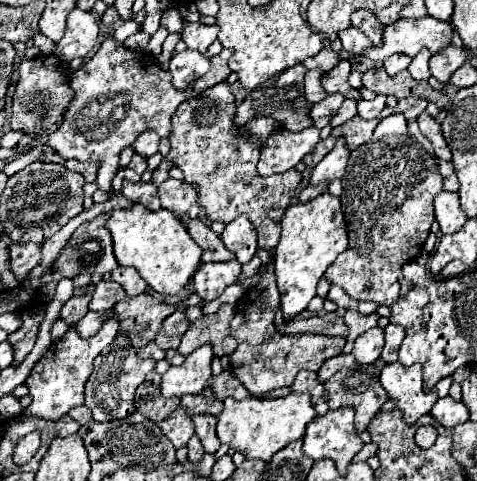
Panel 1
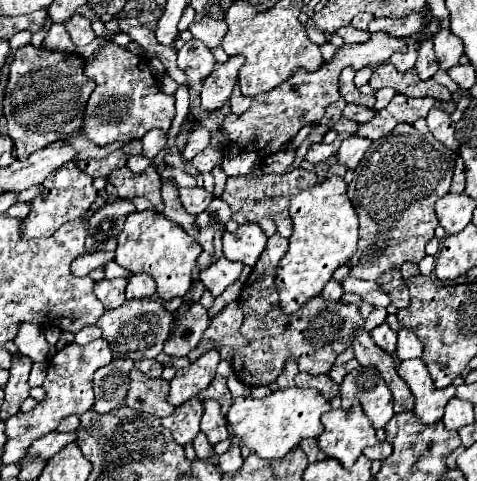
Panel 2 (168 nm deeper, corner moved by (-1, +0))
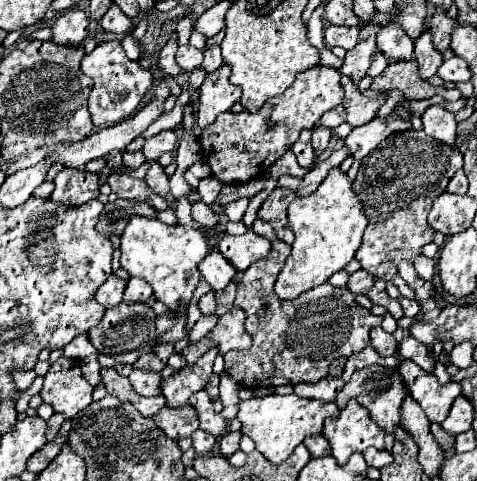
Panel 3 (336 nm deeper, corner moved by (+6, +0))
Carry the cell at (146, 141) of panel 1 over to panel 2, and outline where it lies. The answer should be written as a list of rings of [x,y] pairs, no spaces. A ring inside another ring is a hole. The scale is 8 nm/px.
[[[150,129],[142,137],[142,155],[152,159],[164,145],[166,145],[166,133],[160,131],[160,129]]]

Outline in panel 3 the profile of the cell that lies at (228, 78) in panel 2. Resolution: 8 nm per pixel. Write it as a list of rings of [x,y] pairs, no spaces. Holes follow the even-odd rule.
[[[221,65],[221,69],[207,75],[199,93],[199,111],[197,125],[205,129],[211,125],[219,113],[229,111],[241,97],[241,87],[229,83],[229,67]]]

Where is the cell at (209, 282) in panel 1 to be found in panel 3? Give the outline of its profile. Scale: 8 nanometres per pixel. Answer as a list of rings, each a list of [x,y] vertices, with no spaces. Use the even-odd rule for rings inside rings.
[[[213,249],[211,253],[207,253],[207,257],[199,263],[199,271],[213,291],[225,289],[231,283],[233,275],[237,273],[235,267],[219,253],[219,249]]]

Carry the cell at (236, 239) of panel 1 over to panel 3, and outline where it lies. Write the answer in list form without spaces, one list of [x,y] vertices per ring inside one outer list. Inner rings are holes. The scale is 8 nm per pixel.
[[[247,231],[237,237],[225,233],[219,241],[219,251],[223,253],[223,257],[229,259],[229,263],[237,271],[245,271],[251,263],[265,259],[269,255],[271,243],[253,231]]]

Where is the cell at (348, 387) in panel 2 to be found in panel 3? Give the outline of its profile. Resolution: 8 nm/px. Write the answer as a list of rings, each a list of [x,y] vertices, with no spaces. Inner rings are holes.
[[[365,367],[353,373],[351,381],[341,389],[341,393],[337,395],[335,403],[339,405],[339,409],[345,409],[349,399],[359,401],[365,409],[369,409],[369,413],[373,415],[373,421],[377,421],[383,429],[387,429],[389,433],[395,433],[395,429],[401,425],[401,403],[407,397],[407,387],[403,383],[403,377],[399,373],[399,369],[391,369],[391,367]]]

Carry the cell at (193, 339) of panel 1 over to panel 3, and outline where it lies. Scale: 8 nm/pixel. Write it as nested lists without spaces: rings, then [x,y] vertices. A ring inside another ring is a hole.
[[[233,307],[229,313],[219,317],[215,329],[207,333],[199,343],[187,345],[183,351],[187,363],[195,363],[205,351],[217,347],[221,355],[225,355],[231,349],[249,349],[251,347],[251,337],[243,327],[245,323],[245,311]]]

